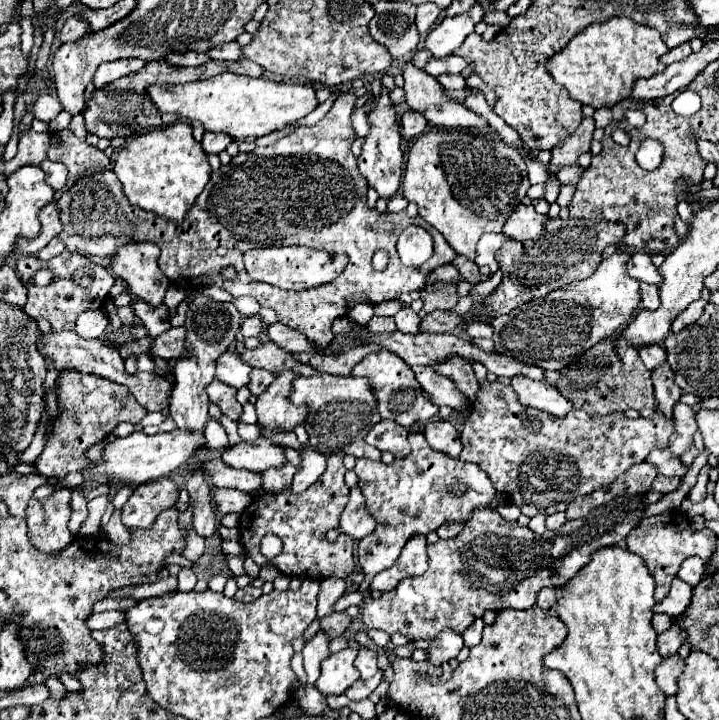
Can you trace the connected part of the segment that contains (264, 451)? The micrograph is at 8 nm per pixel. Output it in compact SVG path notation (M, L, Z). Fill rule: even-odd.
M258 437L252 443L240 441L238 445L228 447L222 455L222 461L228 463L230 467L240 467L240 469L250 469L250 471L266 471L270 467L284 465L288 459L286 459L282 445L276 445L266 437Z

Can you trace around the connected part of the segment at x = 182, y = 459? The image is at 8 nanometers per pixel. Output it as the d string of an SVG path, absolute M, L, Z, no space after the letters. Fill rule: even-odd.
M134 431L128 437L118 437L116 441L110 441L104 449L104 455L98 463L88 465L86 469L82 469L84 481L80 487L84 489L96 489L100 487L100 483L96 481L96 477L106 475L108 483L128 483L128 485L142 485L142 483L150 483L150 481L158 481L162 477L168 477L176 467L180 467L182 463L186 463L194 451L198 447L202 447L204 435L192 435L186 431L174 431L174 433L156 433L156 435L146 435L142 431Z

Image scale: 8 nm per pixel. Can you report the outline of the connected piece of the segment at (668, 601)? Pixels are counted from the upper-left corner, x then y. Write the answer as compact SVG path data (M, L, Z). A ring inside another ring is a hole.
M676 577L672 581L670 593L664 597L664 601L654 605L654 613L666 613L666 615L678 617L678 615L684 613L684 609L688 607L690 599L692 599L692 587Z

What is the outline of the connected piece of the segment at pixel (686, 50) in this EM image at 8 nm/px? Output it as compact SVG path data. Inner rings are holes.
M682 43L682 45L674 47L674 49L670 49L670 51L662 57L662 63L664 63L664 65L672 65L674 61L680 61L680 59L684 59L684 57L688 57L688 55L690 55L690 43Z

